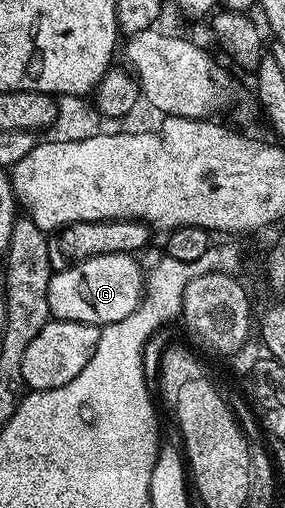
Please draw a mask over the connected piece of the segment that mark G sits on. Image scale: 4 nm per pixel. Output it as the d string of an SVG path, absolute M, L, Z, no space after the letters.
M130 253L98 255L98 259L86 259L69 269L53 272L48 288L49 314L57 321L77 321L101 327L124 321L145 300L145 278L146 273L141 269L139 260Z

